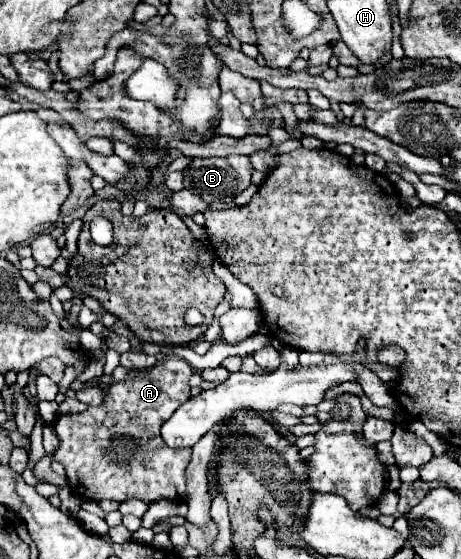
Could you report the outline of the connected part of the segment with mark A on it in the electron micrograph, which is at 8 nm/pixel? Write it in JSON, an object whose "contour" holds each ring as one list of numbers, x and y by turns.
{"contour":[[170,356,164,362,148,370,130,370,126,380,114,382,100,406,88,406,84,412,58,416,54,422,54,432,60,440,58,450,54,452,54,460,66,468,68,484,72,486,74,494,86,500,116,500,126,502,130,498,138,498,146,504,156,500,186,500,186,466,192,458,192,448,172,450,164,444,160,436,160,426,168,420,172,410,176,410,184,400,190,398,190,378,192,368,182,358]]}

